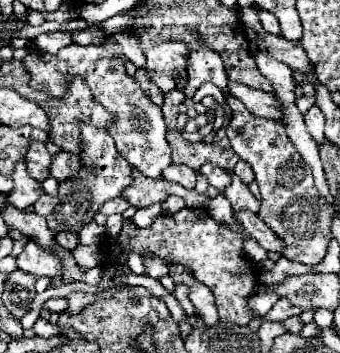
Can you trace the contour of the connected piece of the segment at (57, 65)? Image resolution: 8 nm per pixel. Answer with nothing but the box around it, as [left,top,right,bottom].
[22,44,172,178]

